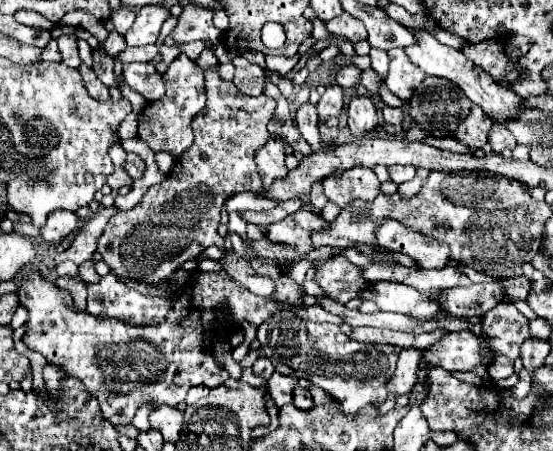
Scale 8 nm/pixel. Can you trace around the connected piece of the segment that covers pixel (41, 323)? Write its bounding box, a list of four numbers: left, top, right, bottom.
[18,270,304,426]

